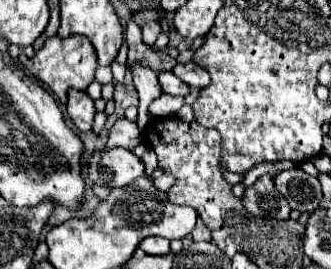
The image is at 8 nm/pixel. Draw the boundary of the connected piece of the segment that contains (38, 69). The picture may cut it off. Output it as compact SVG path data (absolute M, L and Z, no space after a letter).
M56 35L56 37L46 39L44 47L40 51L36 51L36 55L32 59L26 57L24 53L20 53L20 63L30 75L34 75L42 83L46 83L62 103L66 103L66 91L70 87L86 91L86 87L94 81L96 51L94 51L92 43L82 35L72 35L68 39L60 39Z

